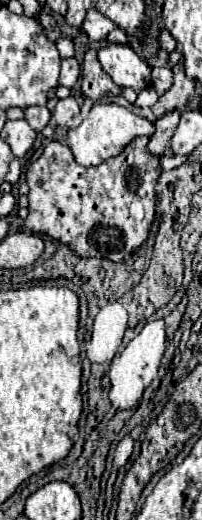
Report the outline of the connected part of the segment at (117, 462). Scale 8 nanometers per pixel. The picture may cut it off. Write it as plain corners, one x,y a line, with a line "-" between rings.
130,435
122,437
122,441
118,443
118,447
116,447
116,451
114,451
114,473
116,473
120,467
126,465
126,461
128,461
130,455
132,455
132,447
134,447
132,437
130,437

